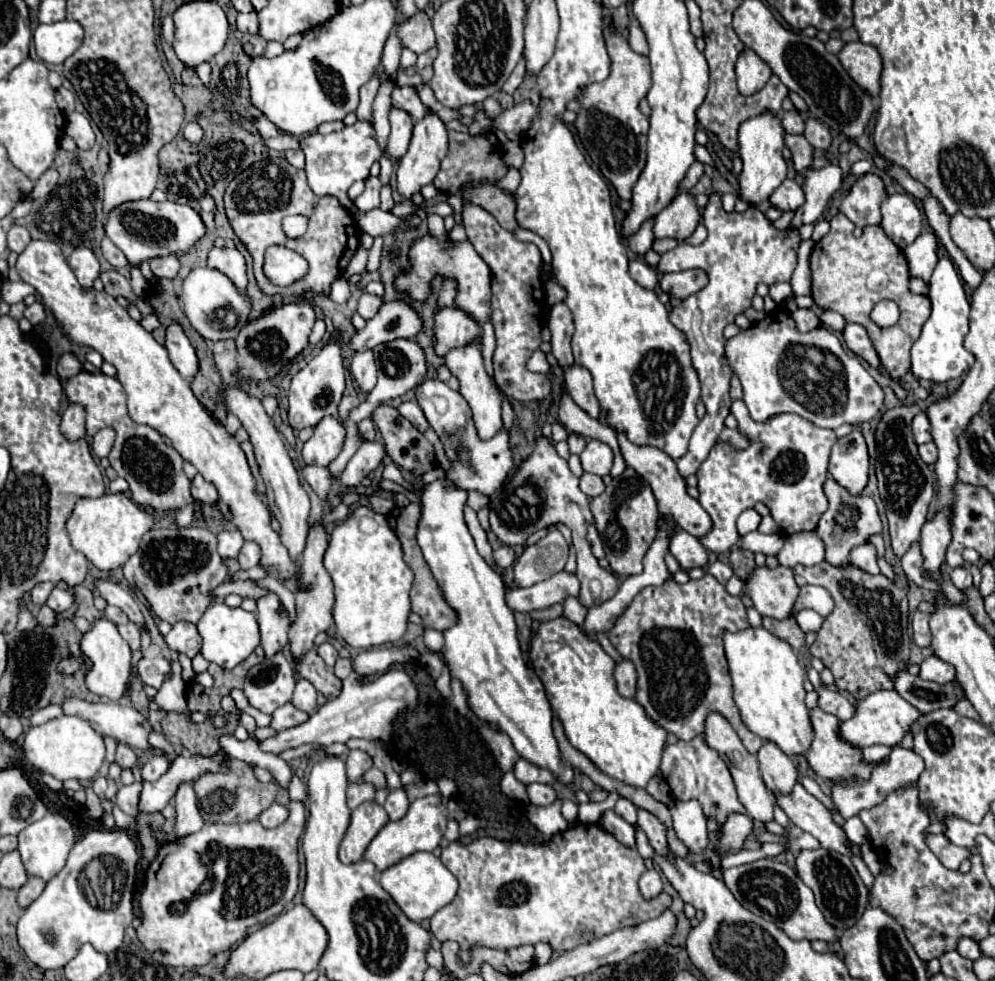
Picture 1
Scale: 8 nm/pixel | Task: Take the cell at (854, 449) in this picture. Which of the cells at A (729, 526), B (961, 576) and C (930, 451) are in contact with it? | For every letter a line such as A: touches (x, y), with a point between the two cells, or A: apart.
A: touches (829, 456)
B: apart
C: apart

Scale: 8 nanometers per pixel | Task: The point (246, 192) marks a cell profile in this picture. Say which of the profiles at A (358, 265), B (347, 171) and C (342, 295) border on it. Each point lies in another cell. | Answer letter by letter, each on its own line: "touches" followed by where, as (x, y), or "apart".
A: touches (350, 258)
B: touches (323, 195)
C: touches (332, 284)

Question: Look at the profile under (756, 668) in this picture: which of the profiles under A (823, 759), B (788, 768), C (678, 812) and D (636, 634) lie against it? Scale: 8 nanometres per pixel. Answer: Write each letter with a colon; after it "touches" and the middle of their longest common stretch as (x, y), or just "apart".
A: touches (812, 732)
B: touches (778, 746)
C: apart
D: touches (732, 681)

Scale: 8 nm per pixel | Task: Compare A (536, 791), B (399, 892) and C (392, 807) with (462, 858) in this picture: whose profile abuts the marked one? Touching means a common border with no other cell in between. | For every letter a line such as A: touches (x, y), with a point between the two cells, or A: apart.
A: apart
B: touches (457, 887)
C: apart

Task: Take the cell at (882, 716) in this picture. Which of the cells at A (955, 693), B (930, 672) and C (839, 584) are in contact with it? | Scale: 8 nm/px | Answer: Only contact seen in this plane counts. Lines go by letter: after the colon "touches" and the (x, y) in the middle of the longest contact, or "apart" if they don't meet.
A: touches (908, 701)
B: apart
C: touches (874, 692)

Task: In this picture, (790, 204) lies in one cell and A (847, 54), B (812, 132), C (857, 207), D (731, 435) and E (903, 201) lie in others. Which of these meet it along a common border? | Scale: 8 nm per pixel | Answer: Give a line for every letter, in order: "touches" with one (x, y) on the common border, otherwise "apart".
A: apart
B: apart
C: apart
D: apart
E: apart

